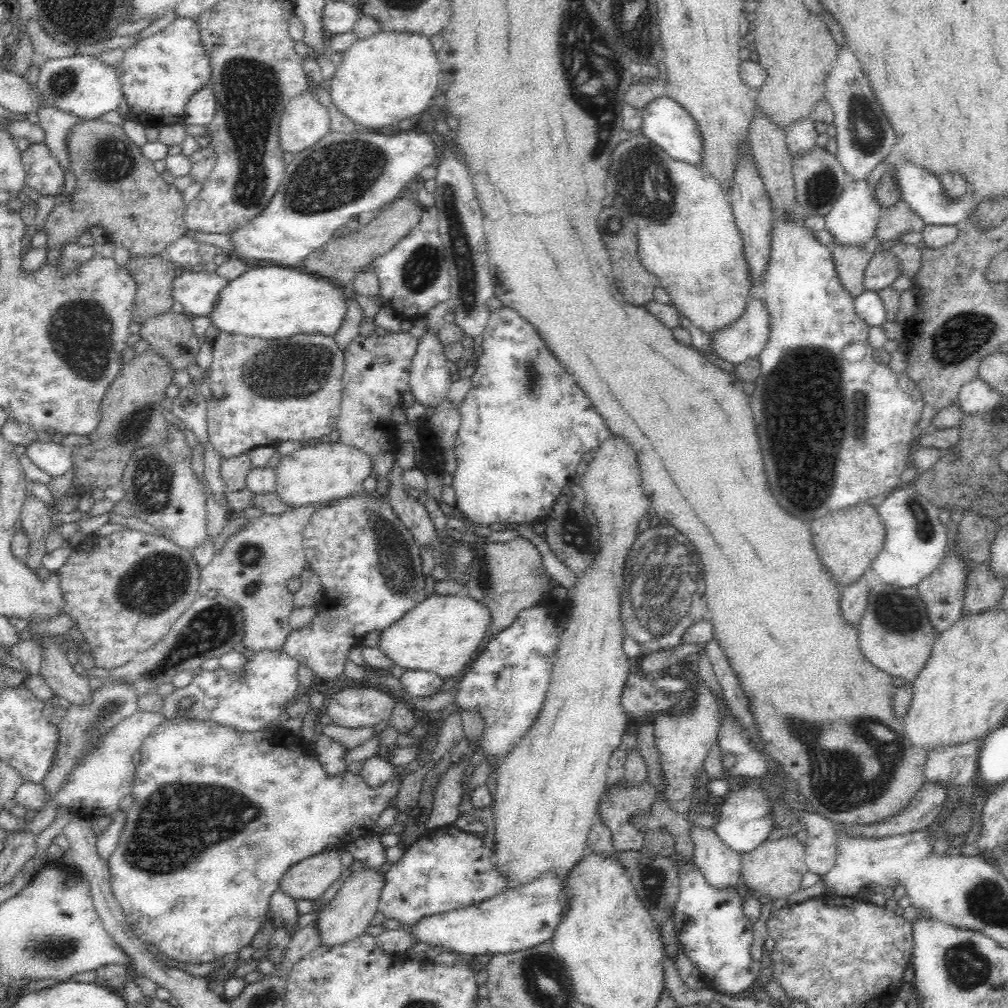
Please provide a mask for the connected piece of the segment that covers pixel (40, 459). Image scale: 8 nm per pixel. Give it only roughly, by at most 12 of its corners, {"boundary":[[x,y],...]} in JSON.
{"boundary":[[30,442],[27,458],[51,478],[72,469],[70,449]]}

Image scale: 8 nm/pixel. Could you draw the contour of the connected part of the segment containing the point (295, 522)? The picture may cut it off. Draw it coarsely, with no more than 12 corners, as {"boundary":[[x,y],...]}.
{"boundary":[[314,503],[222,541],[199,582],[243,615],[241,644],[281,650]]}

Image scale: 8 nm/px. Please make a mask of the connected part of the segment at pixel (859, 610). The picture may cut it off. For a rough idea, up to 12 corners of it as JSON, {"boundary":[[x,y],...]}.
{"boundary":[[862,577],[842,588],[840,615],[858,627],[869,588]]}

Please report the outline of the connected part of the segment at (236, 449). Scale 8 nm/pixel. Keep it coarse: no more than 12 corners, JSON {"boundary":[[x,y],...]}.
{"boundary":[[331,336],[212,340],[222,459],[336,428]]}

